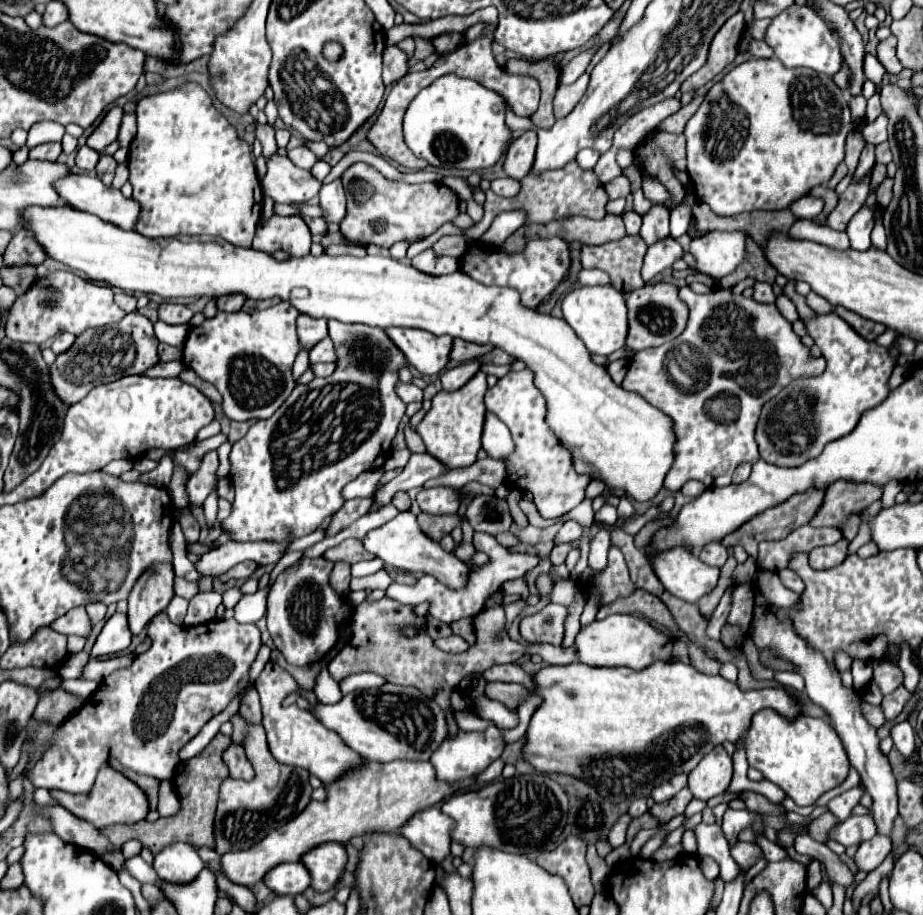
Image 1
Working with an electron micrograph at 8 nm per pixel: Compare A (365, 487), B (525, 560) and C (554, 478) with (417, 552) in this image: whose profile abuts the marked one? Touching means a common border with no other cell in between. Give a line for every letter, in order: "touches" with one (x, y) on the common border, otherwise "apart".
A: apart
B: touches (444, 583)
C: apart

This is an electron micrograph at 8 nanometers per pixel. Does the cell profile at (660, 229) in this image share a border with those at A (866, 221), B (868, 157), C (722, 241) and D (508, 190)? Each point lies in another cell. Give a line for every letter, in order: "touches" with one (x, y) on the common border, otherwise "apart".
A: apart
B: apart
C: apart
D: apart

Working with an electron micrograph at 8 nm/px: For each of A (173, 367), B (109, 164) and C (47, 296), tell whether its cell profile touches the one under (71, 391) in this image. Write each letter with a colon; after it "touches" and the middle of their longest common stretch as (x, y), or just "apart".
A: touches (150, 367)
B: apart
C: touches (102, 325)

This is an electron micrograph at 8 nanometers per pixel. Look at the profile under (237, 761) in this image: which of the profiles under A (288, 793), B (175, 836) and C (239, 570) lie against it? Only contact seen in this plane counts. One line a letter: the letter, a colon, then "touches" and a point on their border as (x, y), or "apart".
A: touches (248, 760)
B: touches (224, 761)
C: apart

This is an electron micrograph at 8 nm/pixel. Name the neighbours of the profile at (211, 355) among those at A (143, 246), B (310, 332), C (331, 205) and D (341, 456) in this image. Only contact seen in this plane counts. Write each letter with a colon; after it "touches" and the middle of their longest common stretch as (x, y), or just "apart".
A: touches (292, 305)
B: touches (296, 332)
C: apart
D: touches (278, 407)

